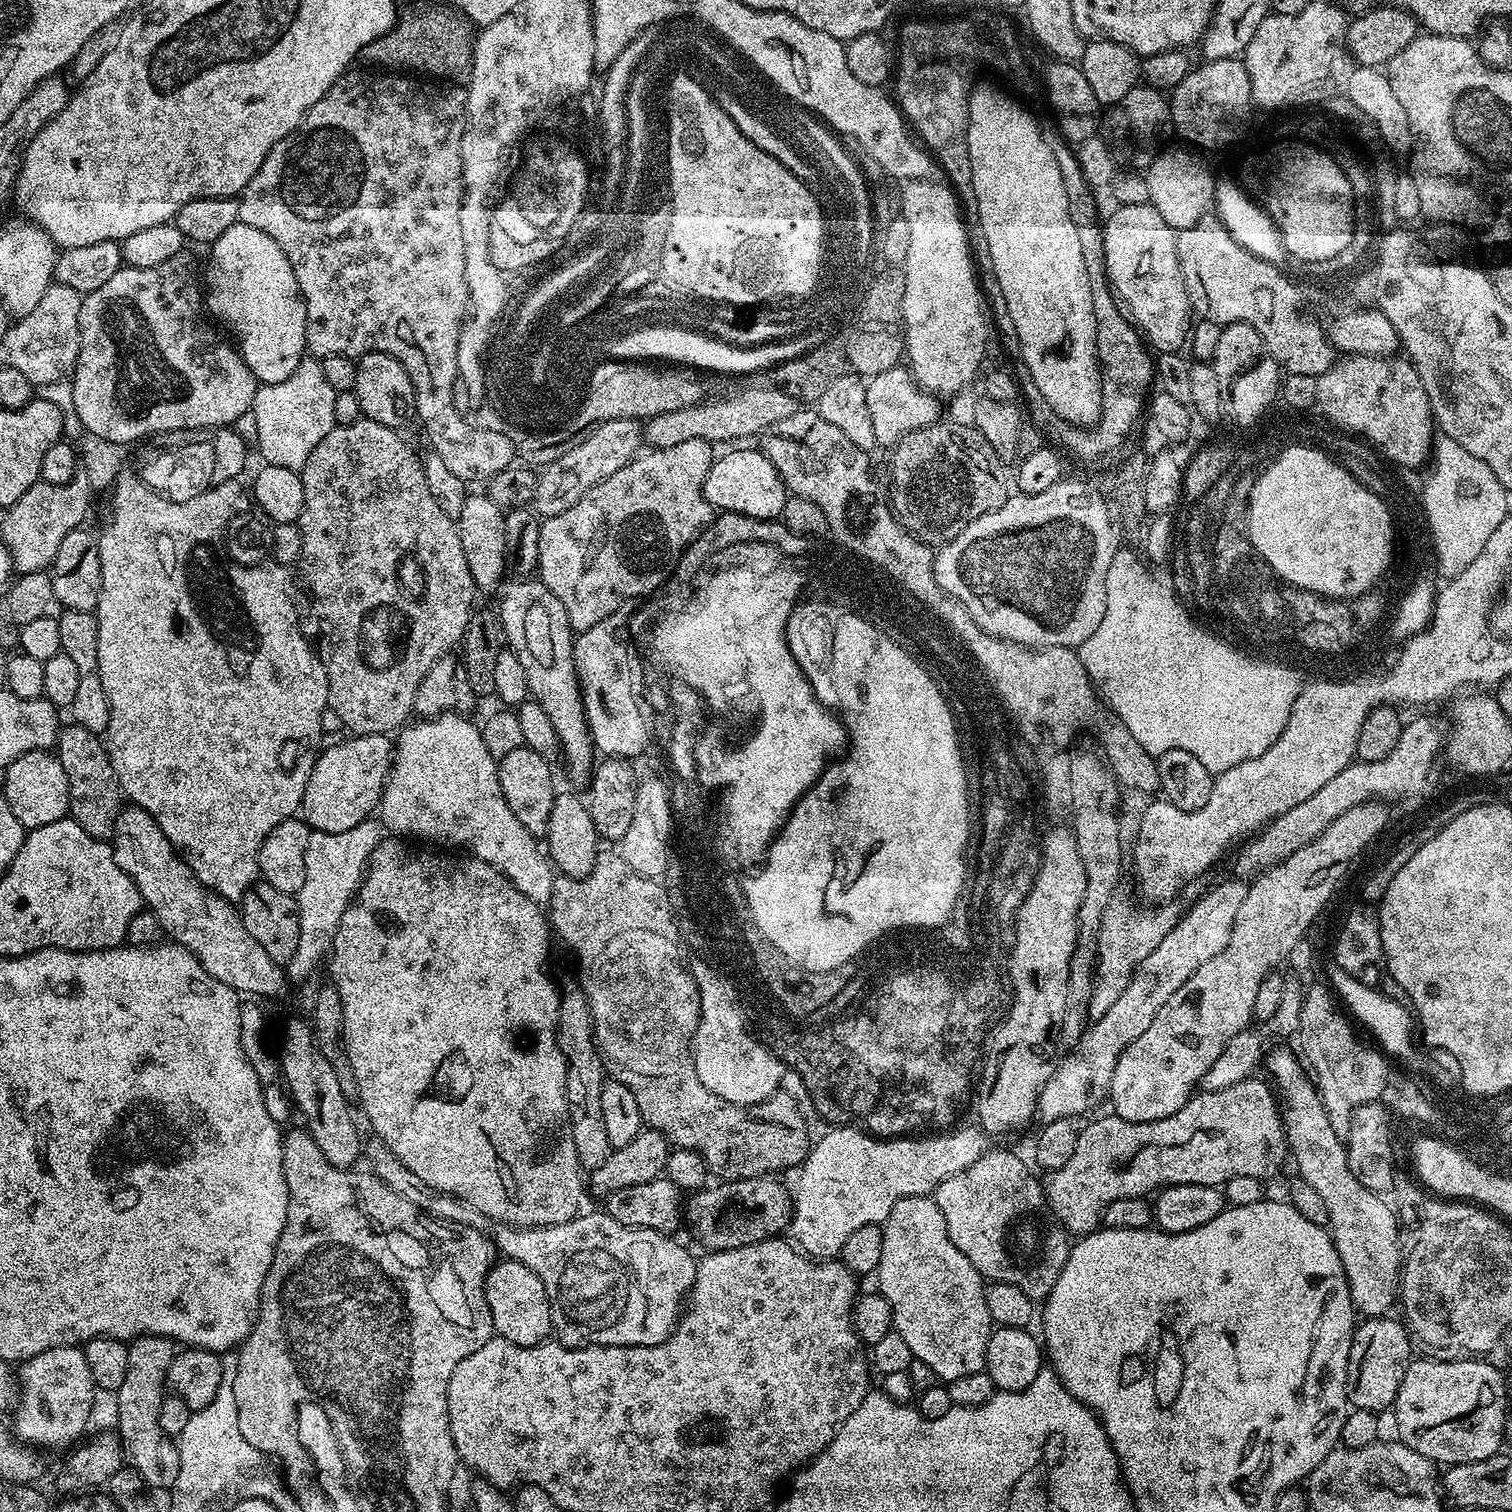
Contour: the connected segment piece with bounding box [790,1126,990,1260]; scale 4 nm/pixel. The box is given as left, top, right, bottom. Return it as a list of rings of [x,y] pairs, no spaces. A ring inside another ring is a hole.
[[[832,1126],[823,1133],[820,1147],[799,1165],[800,1177],[794,1184],[792,1223],[790,1236],[795,1247],[813,1260],[831,1260],[839,1257],[846,1238],[867,1224],[883,1225],[884,1219],[894,1210],[894,1202],[902,1198],[932,1196],[946,1178],[974,1166],[978,1158],[989,1151],[989,1133],[979,1127],[964,1128],[961,1132],[948,1130],[943,1134],[924,1134],[919,1138],[877,1138],[859,1128]]]

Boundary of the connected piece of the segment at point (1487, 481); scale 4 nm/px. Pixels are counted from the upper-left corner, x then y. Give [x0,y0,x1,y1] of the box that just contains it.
[1428,434,1508,575]

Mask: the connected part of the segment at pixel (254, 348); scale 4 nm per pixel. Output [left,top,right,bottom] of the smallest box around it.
[202,223,308,384]

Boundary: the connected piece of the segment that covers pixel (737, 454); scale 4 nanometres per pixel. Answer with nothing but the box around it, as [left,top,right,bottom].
[704,446,789,520]

